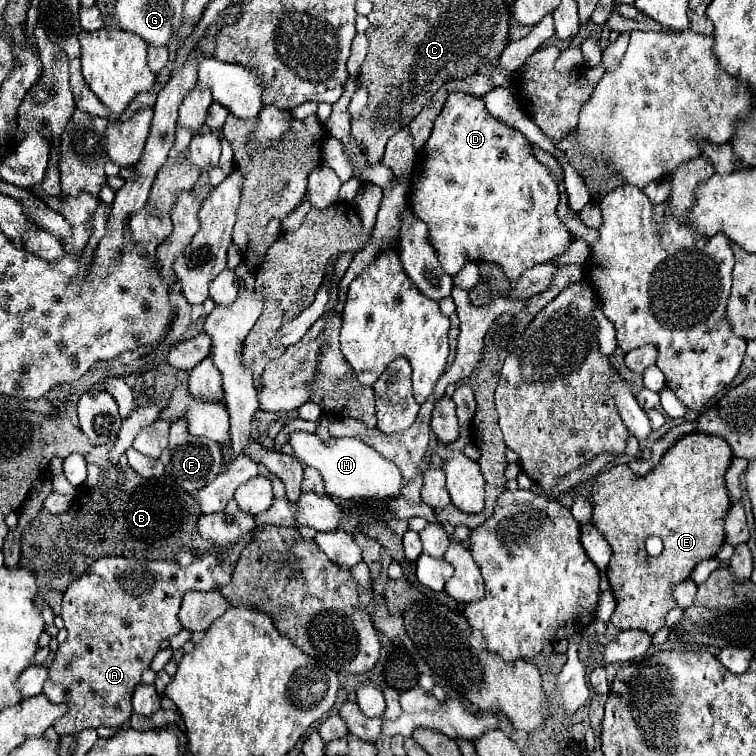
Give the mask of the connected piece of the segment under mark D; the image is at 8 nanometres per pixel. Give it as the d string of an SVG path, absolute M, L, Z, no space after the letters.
M452 92L446 98L428 142L416 154L408 204L428 224L430 242L450 276L456 276L466 260L474 260L500 264L504 274L514 282L526 268L556 258L572 242L572 234L556 214L558 184L550 176L550 170L536 160L526 136L490 116L480 96L464 92Z

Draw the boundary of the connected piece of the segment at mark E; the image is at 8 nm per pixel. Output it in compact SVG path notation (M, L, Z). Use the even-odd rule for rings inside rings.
M690 432L660 458L658 466L646 476L634 476L626 464L616 464L594 478L592 500L594 500L594 518L592 524L604 534L612 546L612 558L608 566L608 582L616 596L616 610L610 618L620 630L646 630L656 634L664 622L666 614L676 606L672 598L672 588L690 578L694 566L706 558L712 558L720 552L724 544L724 518L730 510L730 498L724 484L724 474L732 462L732 450L720 436ZM648 536L660 536L664 540L664 550L660 556L652 558L646 554L644 542Z

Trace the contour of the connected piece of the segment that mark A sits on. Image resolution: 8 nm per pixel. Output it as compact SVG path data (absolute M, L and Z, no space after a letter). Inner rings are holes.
M210 552L202 554L192 562L192 566L182 568L178 562L162 560L128 560L122 556L98 558L88 572L74 580L62 600L62 620L68 630L66 642L58 646L56 658L52 662L48 680L44 684L44 694L50 702L66 702L68 712L54 722L60 736L80 734L84 728L120 728L132 716L130 698L136 682L140 682L142 672L150 666L152 658L160 650L160 642L180 632L178 610L184 592L188 590L218 590L228 584L232 576L230 568L224 568L220 558Z

